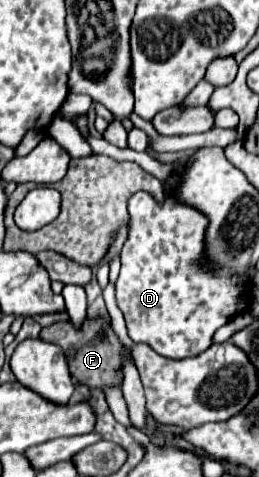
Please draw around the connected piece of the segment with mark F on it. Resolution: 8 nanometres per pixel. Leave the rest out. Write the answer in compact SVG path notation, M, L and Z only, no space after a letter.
M86 320L84 326L80 330L76 330L72 324L52 324L48 328L42 328L40 338L44 342L56 344L64 350L66 358L68 358L68 366L70 366L70 374L90 386L90 388L104 388L108 384L120 384L122 382L122 360L120 360L120 352L122 346L114 334L114 330L110 326L104 324L104 320Z

